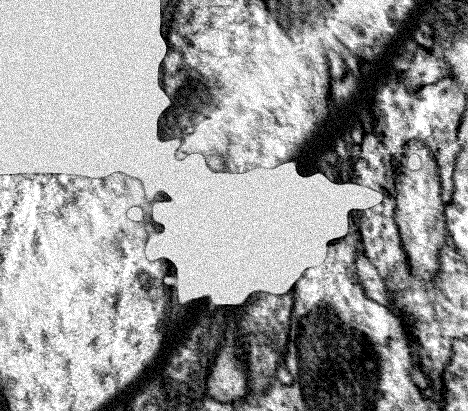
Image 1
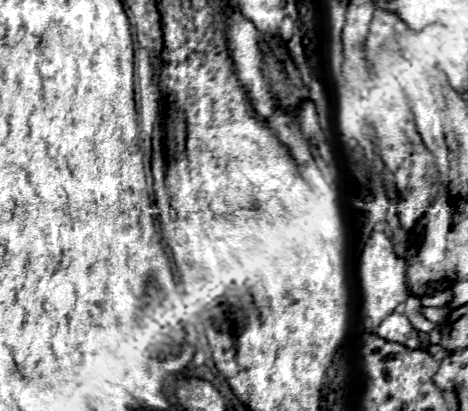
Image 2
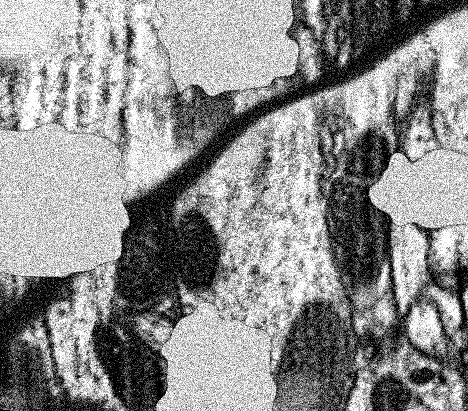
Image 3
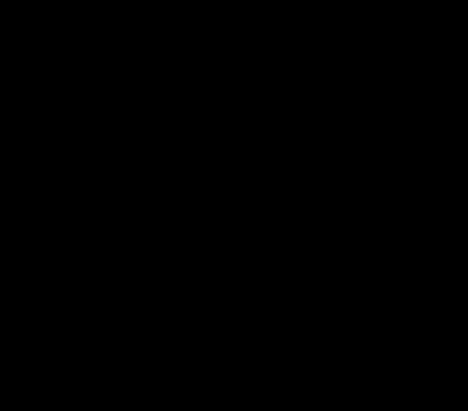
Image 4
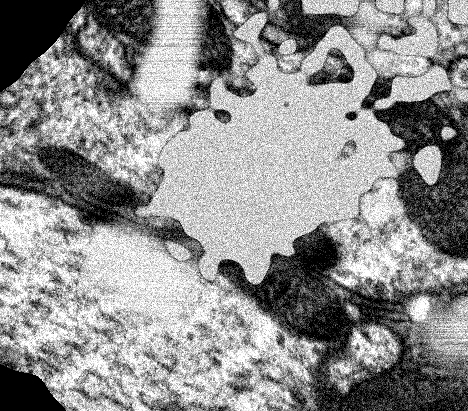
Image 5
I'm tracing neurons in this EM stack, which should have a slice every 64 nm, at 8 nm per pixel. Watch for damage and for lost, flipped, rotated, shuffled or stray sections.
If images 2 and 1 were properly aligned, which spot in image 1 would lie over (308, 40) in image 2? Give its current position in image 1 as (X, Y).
(302, 354)

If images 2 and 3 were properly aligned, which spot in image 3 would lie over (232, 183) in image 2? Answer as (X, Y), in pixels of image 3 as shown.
(259, 135)

